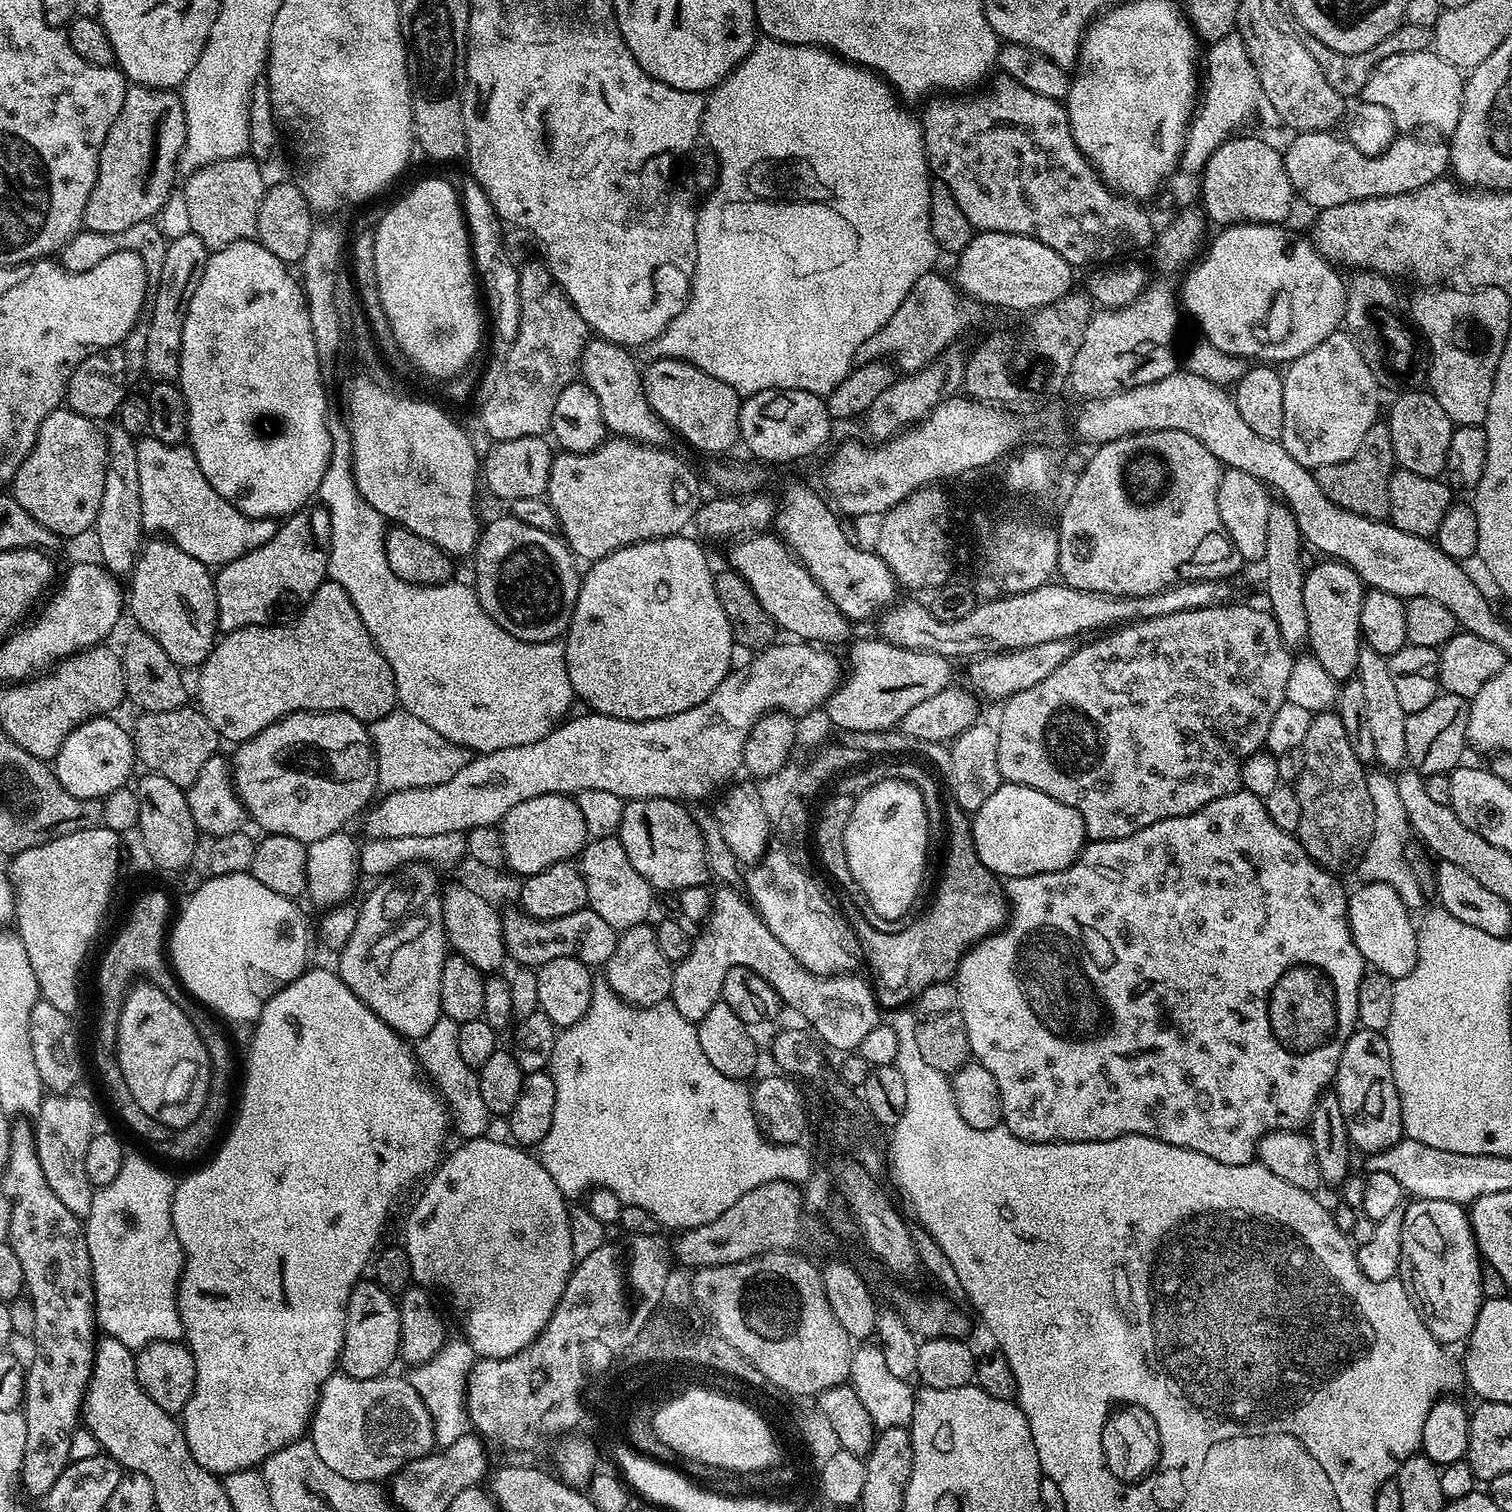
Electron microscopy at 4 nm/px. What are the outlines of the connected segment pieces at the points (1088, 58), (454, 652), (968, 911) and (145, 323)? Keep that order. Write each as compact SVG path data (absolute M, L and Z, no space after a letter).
M1109 10L1099 17L1089 27L1084 40L1080 43L1080 59L1078 61L1078 73L1068 88L1068 121L1070 130L1074 134L1074 142L1082 150L1082 154L1089 160L1097 172L1103 178L1104 183L1113 190L1119 190L1137 201L1147 201L1147 196L1157 195L1160 183L1171 174L1176 172L1180 155L1184 149L1184 135L1188 133L1188 123L1192 120L1198 103L1198 64L1196 68L1196 44L1198 37L1183 11L1176 12L1120 12L1121 10Z
M336 410L329 411L328 413L328 433L332 439L332 453L330 454L330 462L328 463L326 474L322 474L322 482L320 483L318 493L319 503L330 514L330 554L328 555L327 579L338 582L338 586L342 586L342 590L346 590L346 594L350 594L350 602L354 602L354 610L358 610L358 614L362 618L362 622L366 626L370 638L376 643L377 650L384 655L386 662L390 666L390 670L394 674L396 699L399 707L405 710L405 712L414 715L419 721L426 722L427 726L437 731L443 738L448 739L452 743L459 744L463 749L472 754L506 750L510 746L526 746L530 742L538 742L538 738L546 738L546 734L553 732L556 725L561 723L573 711L571 708L572 700L574 701L574 693L570 686L568 671L566 670L566 654L564 653L563 643L560 640L526 642L525 640L514 638L506 630L502 630L498 626L498 622L494 622L494 618L490 618L490 614L486 614L482 602L476 597L475 587L468 585L467 588L464 584L456 584L457 582L446 584L411 584L402 578L398 578L398 574L394 574L394 570L390 570L390 562L386 562L386 550L384 549L386 521L384 517L378 514L378 510L374 510L365 502L362 494L358 494L358 486L352 477L350 430L348 429L345 417L341 413L339 416Z
M945 799L944 823L948 832L944 877L936 888L936 897L928 912L922 913L913 924L905 923L898 934L881 934L862 918L862 914L858 914L854 902L845 899L842 904L842 916L855 932L863 963L868 963L872 971L870 980L874 985L876 1003L884 1010L903 1009L911 1005L922 990L951 981L962 957L981 940L1001 931L1006 920L1005 885L1001 877L978 858L969 813L964 812L956 800Z
M147 220L130 226L130 230L122 230L118 234L98 234L81 230L70 237L68 243L58 253L59 263L71 272L85 272L90 266L98 266L102 258L110 258L110 254L118 254L118 250L130 250L142 258L148 265L148 293L144 299L145 308L140 312L138 322L132 328L132 333L124 340L122 346L107 348L105 352L95 352L80 363L78 370L68 383L66 397L67 407L72 411L82 414L86 418L97 422L104 422L107 416L115 417L119 413L122 402L130 395L130 390L139 382L140 376L145 375L144 363L146 362L146 333L150 330L150 318L154 298L158 294L158 282L162 282L162 270L159 264L166 262L168 240L160 231L159 223Z

